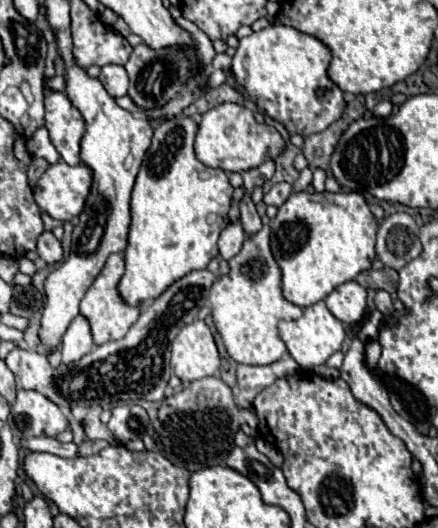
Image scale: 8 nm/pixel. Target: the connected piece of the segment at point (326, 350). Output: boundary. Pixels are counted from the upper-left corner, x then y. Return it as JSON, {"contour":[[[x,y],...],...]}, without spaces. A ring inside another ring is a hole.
{"contour":[[[318,301],[312,307],[306,307],[304,315],[300,319],[296,319],[296,321],[280,321],[278,323],[278,333],[280,333],[282,341],[284,341],[290,357],[300,365],[300,369],[314,369],[318,365],[324,365],[332,353],[340,351],[342,341],[346,337],[342,321],[338,321],[328,311],[324,301]]]}

